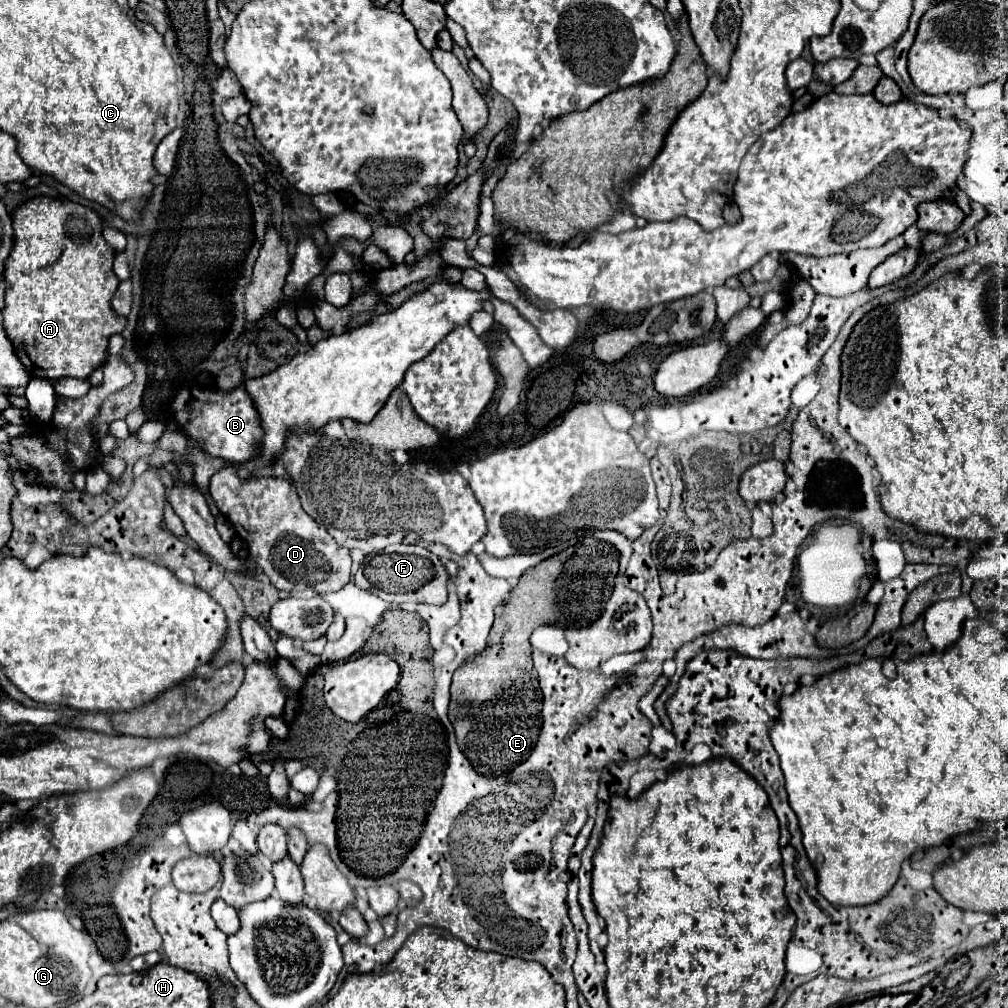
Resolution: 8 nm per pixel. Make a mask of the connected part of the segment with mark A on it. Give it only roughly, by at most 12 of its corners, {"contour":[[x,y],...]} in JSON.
{"contour":[[13,211],[3,323],[31,377],[87,379],[125,327],[103,221]]}

